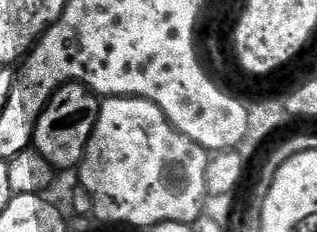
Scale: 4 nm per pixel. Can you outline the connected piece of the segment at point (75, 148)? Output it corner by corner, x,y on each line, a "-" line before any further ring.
77,83
61,85
38,117
34,128
33,148
37,149
40,155
44,155
44,159
48,159
48,163
52,163
55,170
77,170
82,164
88,139
96,127
99,104
99,98
86,86

